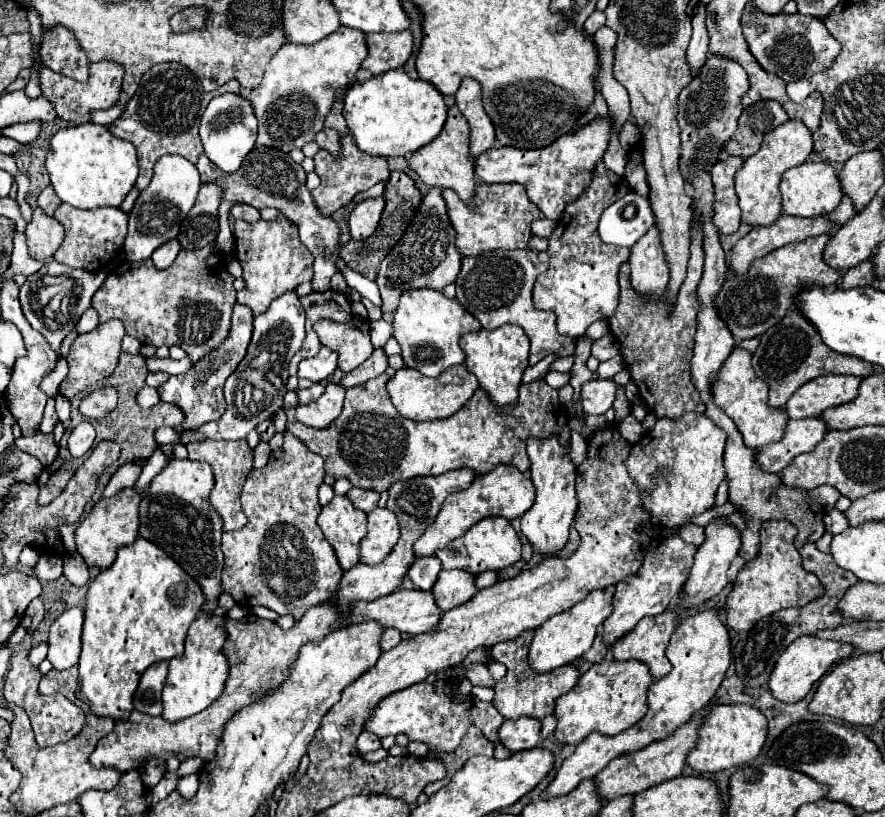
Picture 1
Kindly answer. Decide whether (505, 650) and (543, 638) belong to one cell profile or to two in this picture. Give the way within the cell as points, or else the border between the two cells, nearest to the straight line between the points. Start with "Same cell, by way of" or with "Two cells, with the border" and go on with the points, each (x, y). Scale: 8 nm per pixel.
Two cells, with the border (532, 639), (529, 648), (528, 663), (536, 673), (549, 673), (550, 671), (558, 669), (558, 667), (573, 664)

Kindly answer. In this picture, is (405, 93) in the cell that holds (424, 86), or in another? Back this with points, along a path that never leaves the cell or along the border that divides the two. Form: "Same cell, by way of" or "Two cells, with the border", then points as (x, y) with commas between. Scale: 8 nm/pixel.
Same cell, by way of (415, 88)

